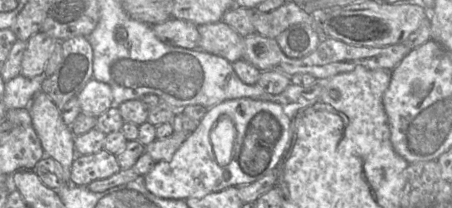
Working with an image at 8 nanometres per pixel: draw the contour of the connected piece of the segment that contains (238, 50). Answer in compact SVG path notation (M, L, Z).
M226 23L197 25L200 35L198 48L202 51L221 56L233 63L242 59L244 52L244 37Z

